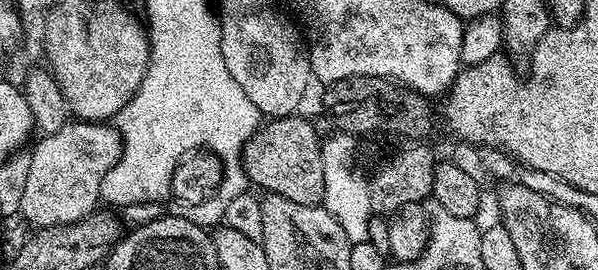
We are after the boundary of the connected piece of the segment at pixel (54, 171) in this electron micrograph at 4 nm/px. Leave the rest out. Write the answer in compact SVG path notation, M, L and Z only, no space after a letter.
M69 120L56 134L43 136L40 141L29 154L29 177L21 198L22 219L40 229L66 227L90 216L100 203L102 179L119 164L123 153L118 129L103 122Z

